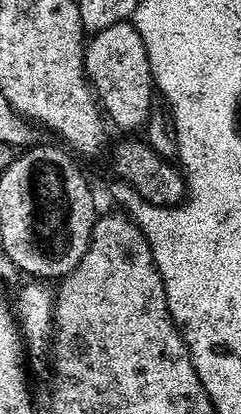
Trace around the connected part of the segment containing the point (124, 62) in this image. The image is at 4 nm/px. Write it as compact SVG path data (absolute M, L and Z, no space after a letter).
M114 23L88 39L84 47L84 75L110 123L112 120L123 130L142 129L146 125L155 87L148 54L134 23Z

